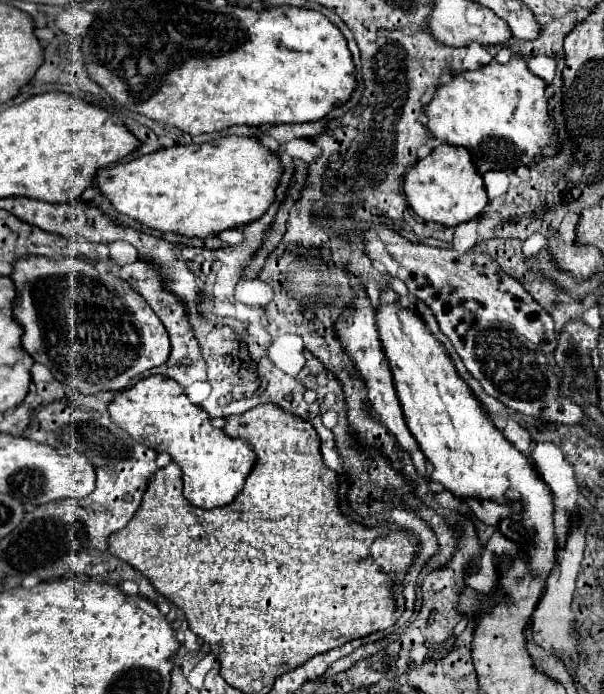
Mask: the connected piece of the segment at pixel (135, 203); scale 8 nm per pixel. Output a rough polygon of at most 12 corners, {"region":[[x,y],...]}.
{"region":[[258,138],[162,148],[98,172],[118,212],[208,238],[266,214]]}

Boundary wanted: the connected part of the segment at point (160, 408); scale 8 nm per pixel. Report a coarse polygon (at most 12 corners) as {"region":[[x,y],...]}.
{"region":[[154,374],[110,418],[182,468],[184,498],[230,504],[252,446],[210,424],[184,388]]}

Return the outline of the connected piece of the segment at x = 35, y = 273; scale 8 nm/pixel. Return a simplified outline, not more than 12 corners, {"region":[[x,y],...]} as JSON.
{"region":[[80,258],[14,262],[22,346],[82,394],[170,356],[128,282]]}

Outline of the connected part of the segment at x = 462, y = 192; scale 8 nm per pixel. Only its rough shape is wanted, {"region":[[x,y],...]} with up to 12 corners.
{"region":[[434,148],[404,178],[420,218],[474,220],[488,204],[468,150]]}

